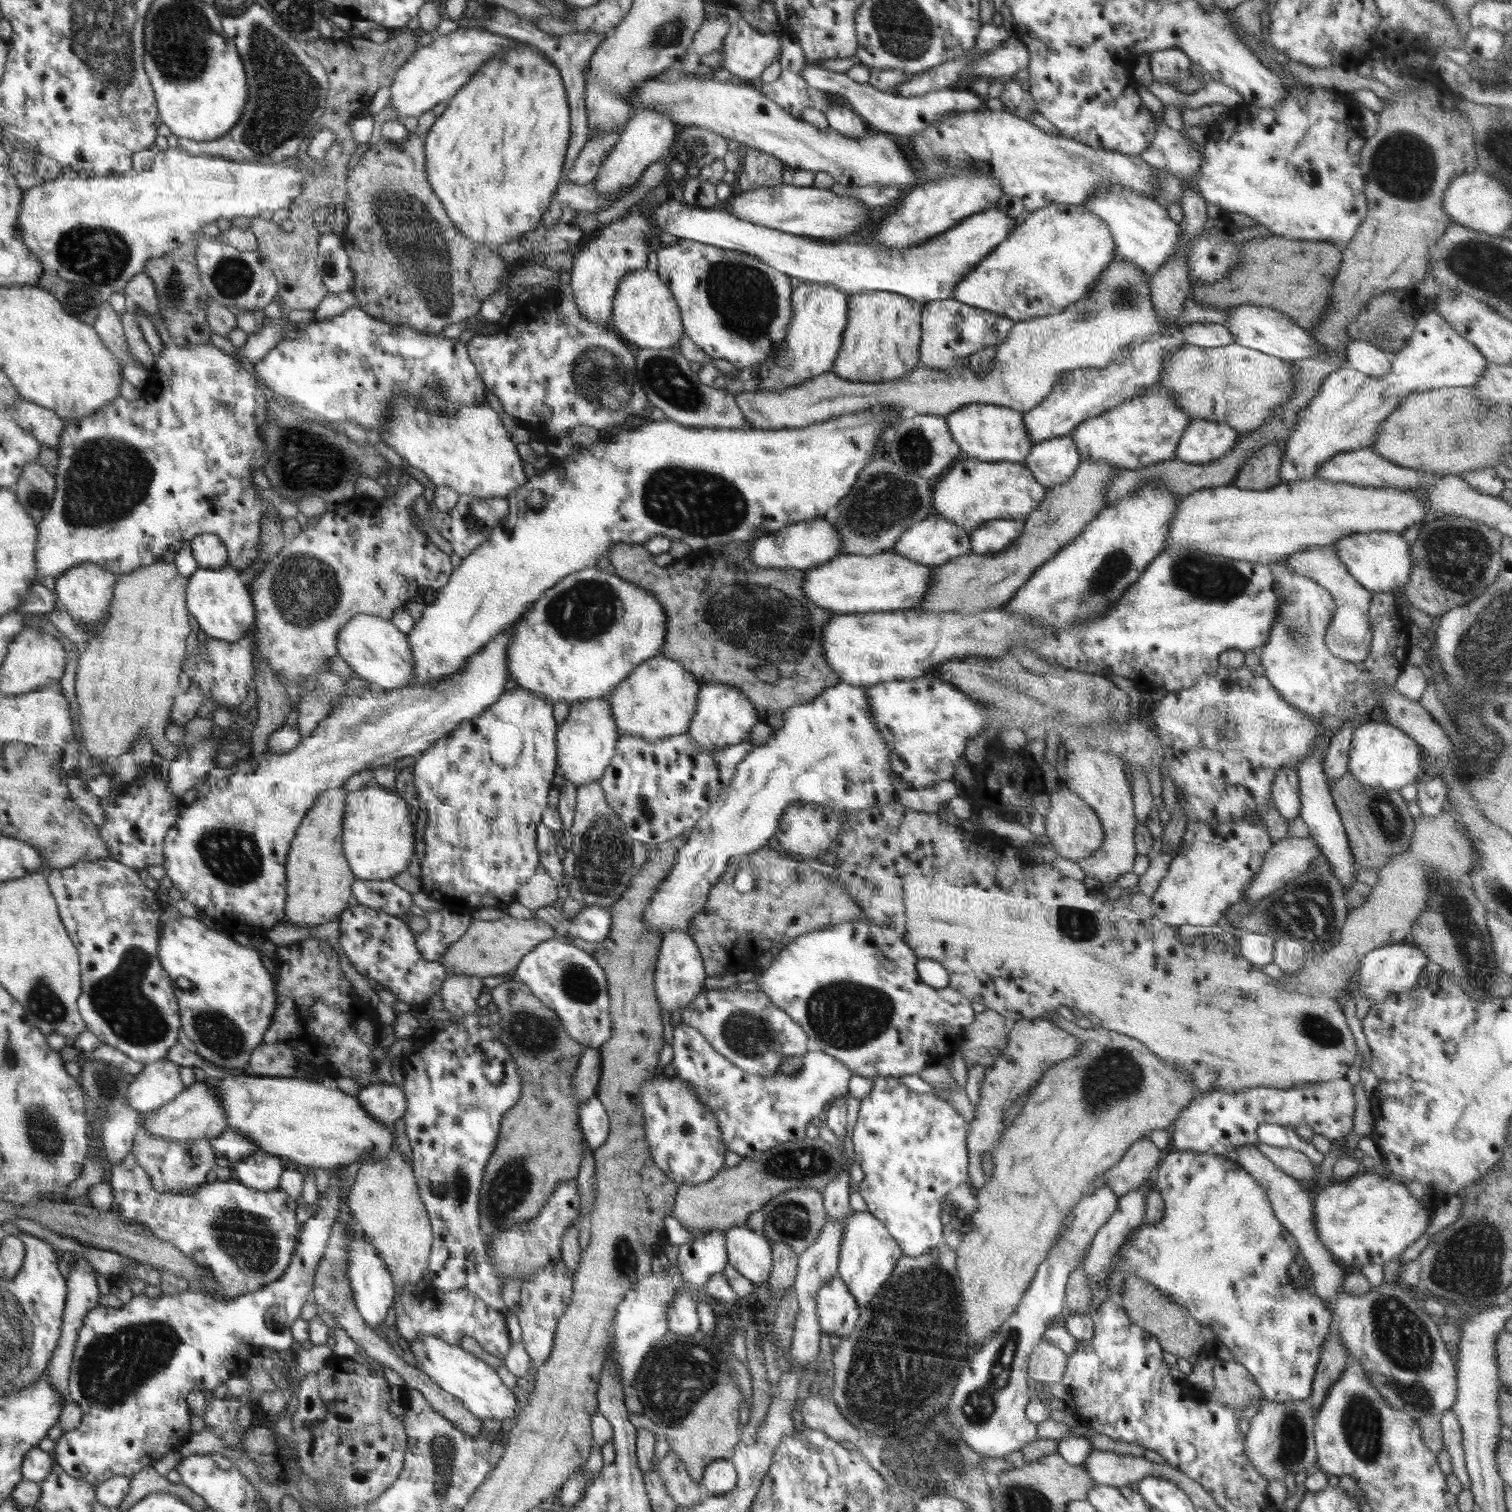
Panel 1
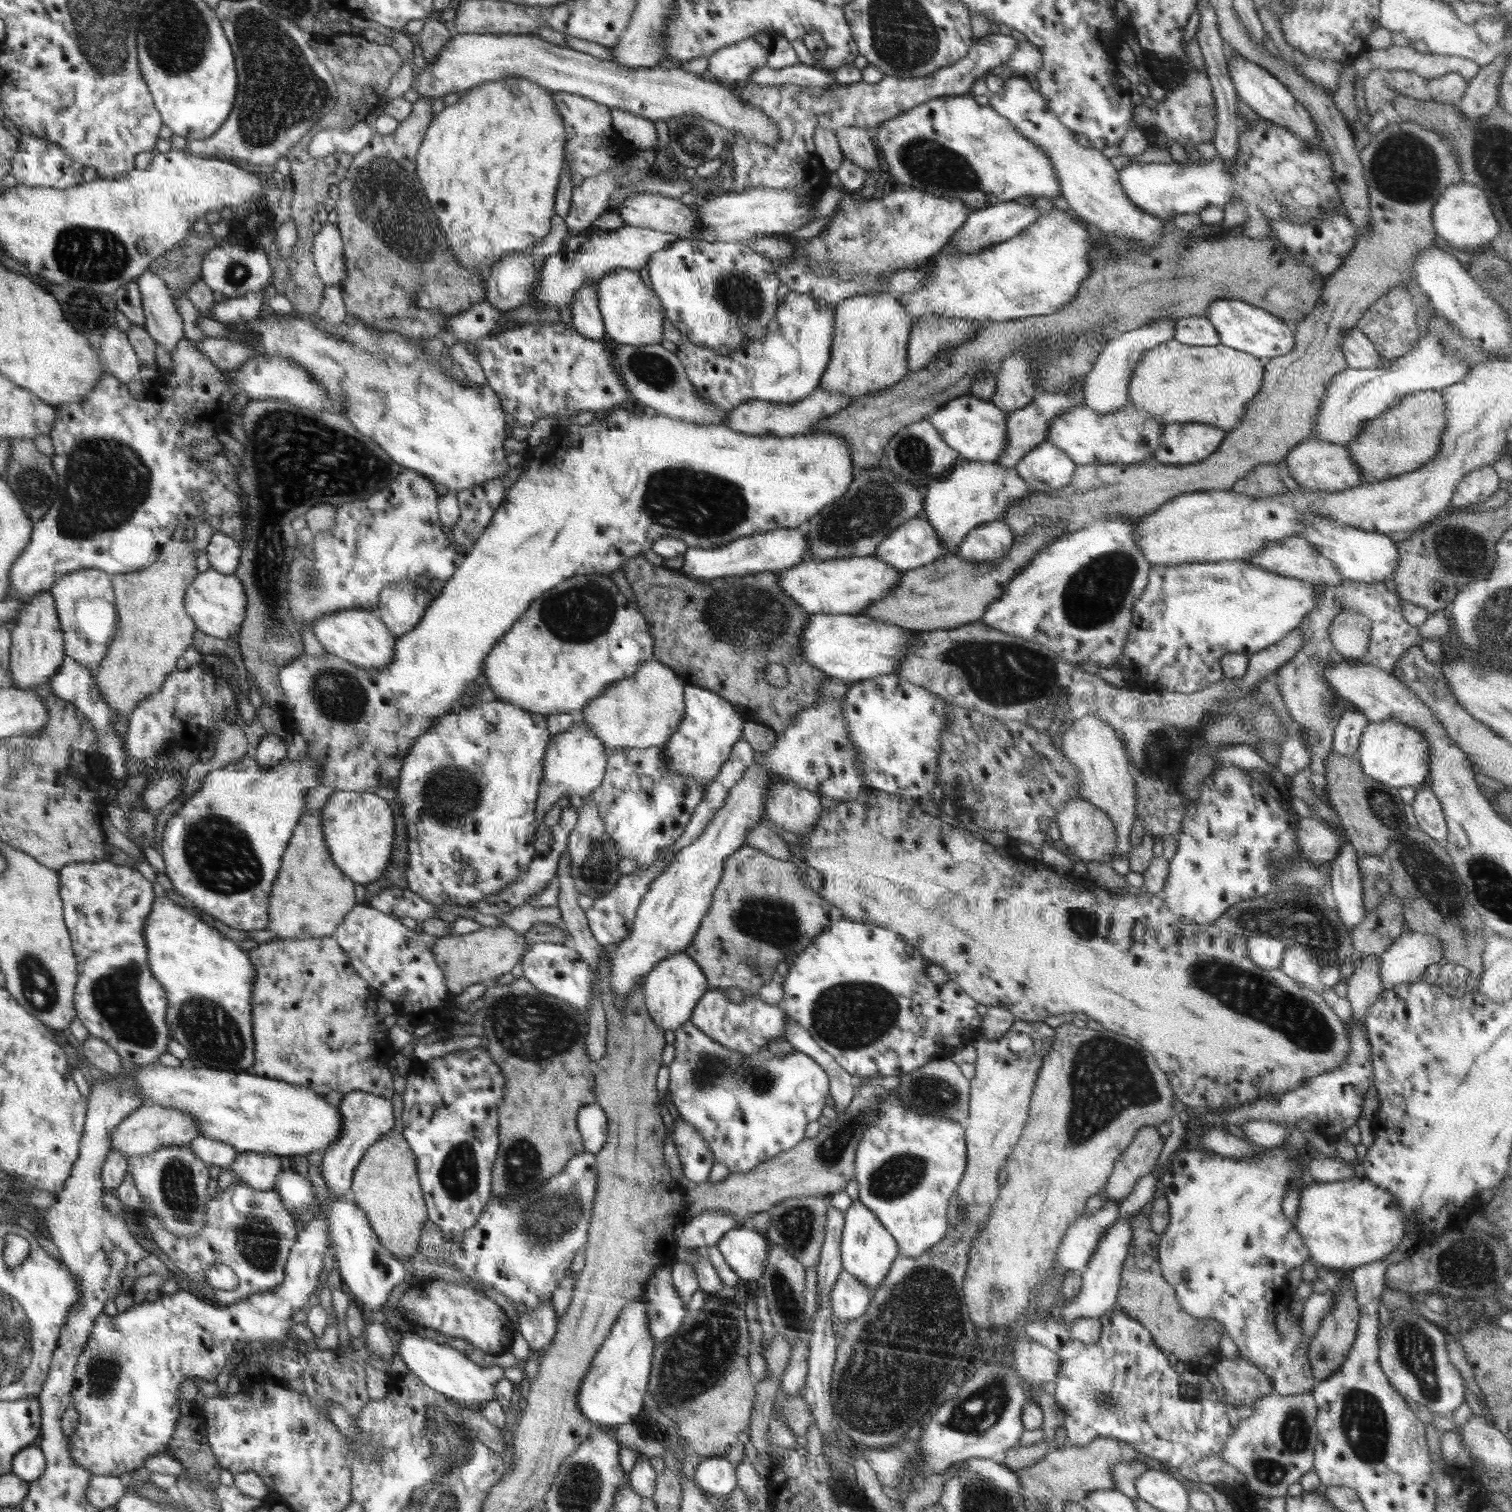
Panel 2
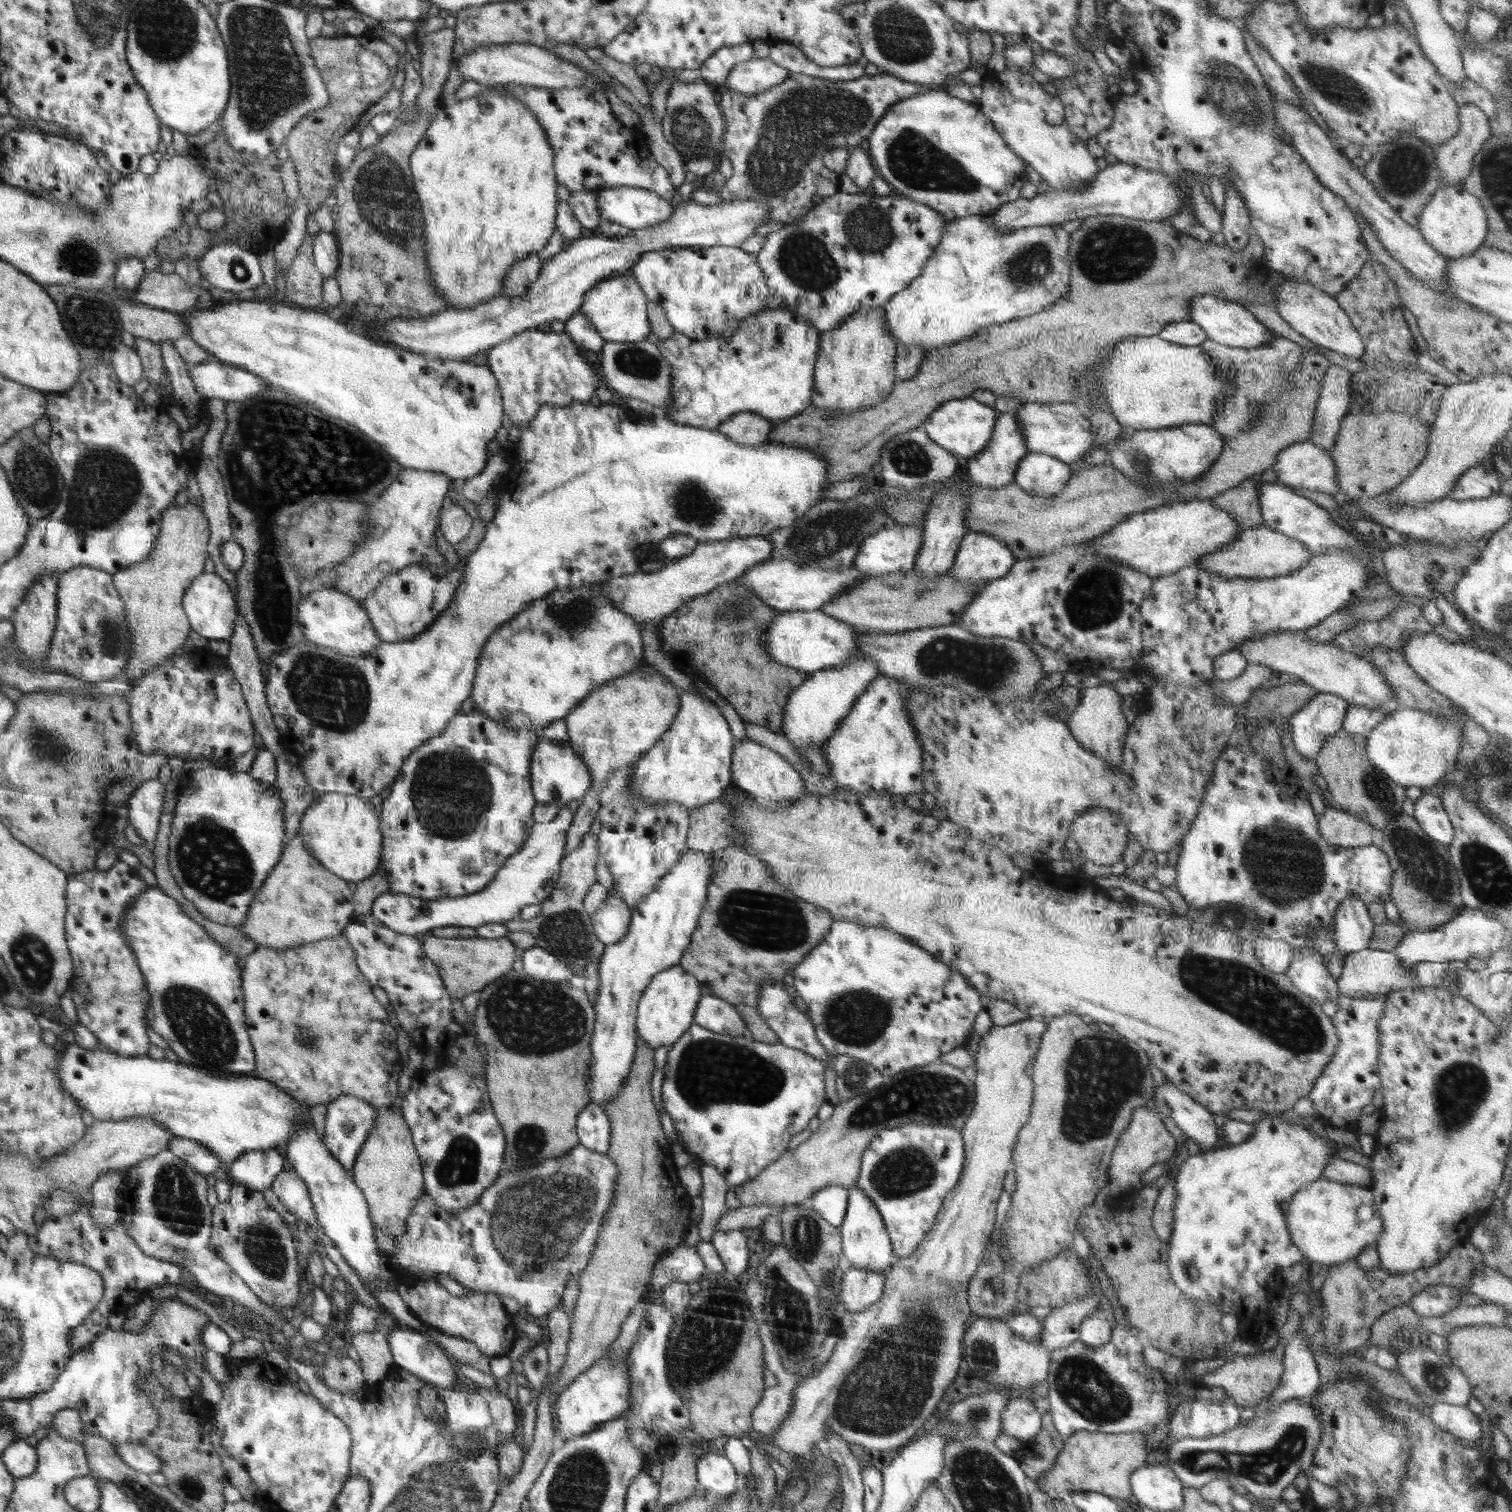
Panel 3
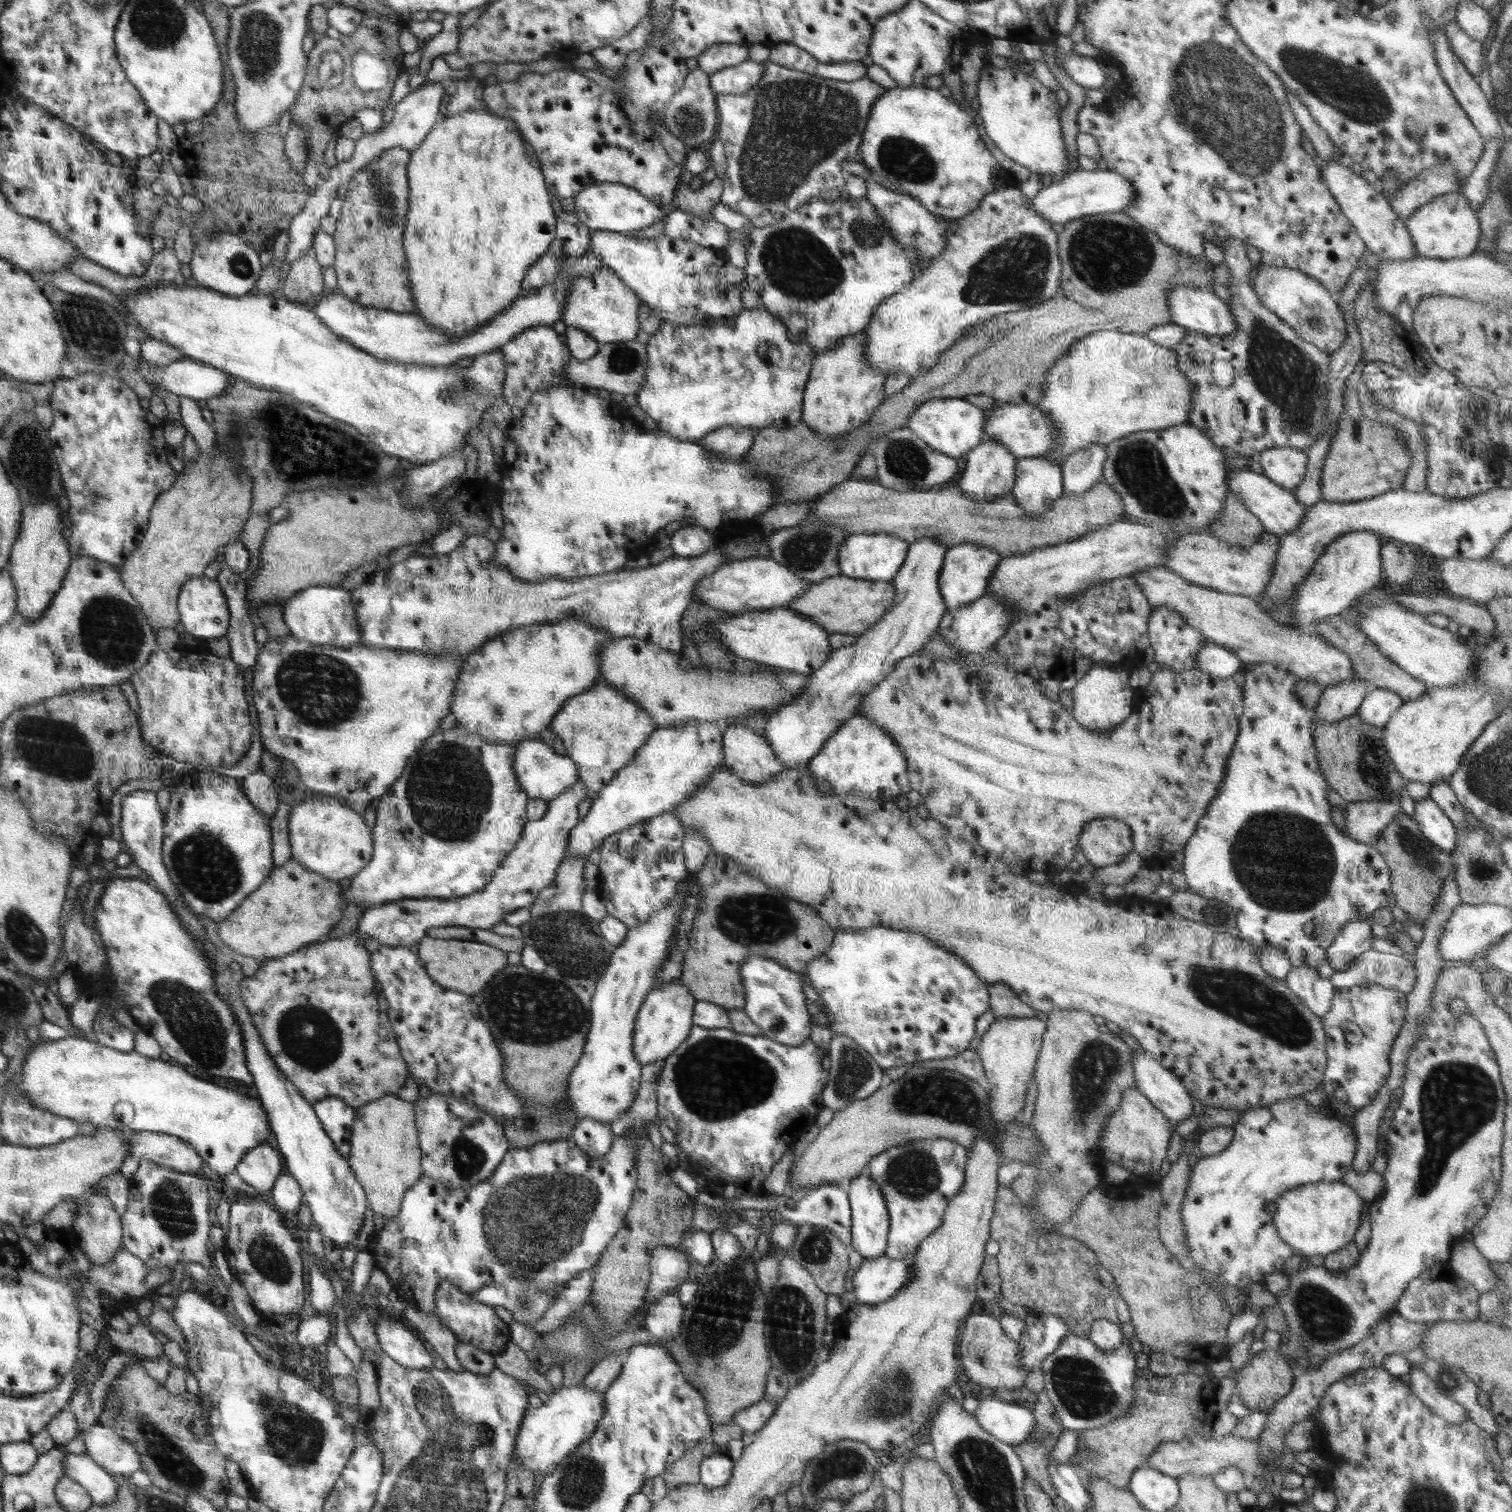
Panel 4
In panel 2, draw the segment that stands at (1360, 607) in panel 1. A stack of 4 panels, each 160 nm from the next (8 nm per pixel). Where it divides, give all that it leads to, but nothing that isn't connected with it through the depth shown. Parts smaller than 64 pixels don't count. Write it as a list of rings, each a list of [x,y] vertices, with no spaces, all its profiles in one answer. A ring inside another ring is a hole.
[[[1289,536],[1278,540],[1277,543],[1270,543],[1268,547],[1261,548],[1257,555],[1252,555],[1248,560],[1244,561],[1247,561],[1248,564],[1265,568],[1270,572],[1316,585],[1334,586],[1344,580],[1336,570],[1334,563],[1322,556],[1318,549],[1302,536]],[[1348,609],[1334,618],[1328,629],[1328,638],[1344,660],[1362,662],[1370,642],[1370,628],[1369,618]]]

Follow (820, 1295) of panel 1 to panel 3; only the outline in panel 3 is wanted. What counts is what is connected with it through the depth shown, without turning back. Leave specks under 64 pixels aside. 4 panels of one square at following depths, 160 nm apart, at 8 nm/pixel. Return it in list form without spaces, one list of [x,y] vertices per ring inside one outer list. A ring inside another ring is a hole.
[[[851,1267],[842,1275],[838,1302],[859,1313],[878,1302],[887,1274]]]

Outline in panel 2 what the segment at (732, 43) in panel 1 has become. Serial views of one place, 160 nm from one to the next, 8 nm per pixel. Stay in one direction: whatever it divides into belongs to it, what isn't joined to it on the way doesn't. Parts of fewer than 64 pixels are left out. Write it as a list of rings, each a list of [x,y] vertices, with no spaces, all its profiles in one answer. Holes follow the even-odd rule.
[[[753,37],[727,44],[710,56],[705,76],[732,86],[766,65],[768,52]]]

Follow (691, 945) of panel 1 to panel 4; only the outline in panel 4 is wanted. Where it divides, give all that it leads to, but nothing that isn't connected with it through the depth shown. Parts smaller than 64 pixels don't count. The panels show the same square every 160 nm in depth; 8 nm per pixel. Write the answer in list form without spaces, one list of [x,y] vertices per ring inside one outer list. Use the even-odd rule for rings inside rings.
[[[680,978],[650,990],[649,994],[645,996],[640,1014],[637,1016],[636,1032],[633,1039],[636,1059],[642,1065],[662,1062],[685,1042],[690,1031],[693,1030],[693,1016],[697,1001],[697,997],[689,991]]]

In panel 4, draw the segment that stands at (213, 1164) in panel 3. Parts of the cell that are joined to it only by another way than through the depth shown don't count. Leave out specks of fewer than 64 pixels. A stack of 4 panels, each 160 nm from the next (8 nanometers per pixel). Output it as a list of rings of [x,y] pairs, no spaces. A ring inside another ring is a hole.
[[[150,1131],[133,1132],[135,1133],[133,1154],[124,1160],[120,1168],[125,1177],[131,1177],[136,1172],[142,1159],[156,1161],[182,1173],[194,1173],[201,1166],[206,1167],[192,1145],[178,1136]]]

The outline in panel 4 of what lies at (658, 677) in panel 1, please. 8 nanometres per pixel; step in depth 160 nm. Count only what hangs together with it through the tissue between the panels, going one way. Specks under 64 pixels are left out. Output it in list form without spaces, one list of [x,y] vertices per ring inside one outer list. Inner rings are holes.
[[[599,683],[570,698],[554,716],[549,728],[562,739],[567,756],[572,757],[578,764],[580,780],[585,784],[588,800],[592,804],[600,792],[615,778],[617,772],[634,760],[636,752],[658,730],[658,724],[650,712],[646,712],[637,701],[630,700],[620,688],[614,688],[612,684]]]

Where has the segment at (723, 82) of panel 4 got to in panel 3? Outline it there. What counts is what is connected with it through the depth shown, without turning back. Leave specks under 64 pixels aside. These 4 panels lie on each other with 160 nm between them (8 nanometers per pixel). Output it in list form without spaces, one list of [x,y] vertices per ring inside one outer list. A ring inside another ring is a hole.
[[[769,56],[752,58],[734,66],[725,78],[724,86],[740,94],[754,94],[782,83],[791,74],[792,72],[776,64]]]

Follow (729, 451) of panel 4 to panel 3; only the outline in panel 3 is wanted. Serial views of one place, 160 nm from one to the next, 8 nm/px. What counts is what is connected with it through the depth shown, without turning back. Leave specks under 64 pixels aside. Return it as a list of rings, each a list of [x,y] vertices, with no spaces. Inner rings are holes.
[[[739,412],[717,426],[717,430],[730,440],[746,446],[766,443],[769,432],[774,428],[774,420],[753,412]]]

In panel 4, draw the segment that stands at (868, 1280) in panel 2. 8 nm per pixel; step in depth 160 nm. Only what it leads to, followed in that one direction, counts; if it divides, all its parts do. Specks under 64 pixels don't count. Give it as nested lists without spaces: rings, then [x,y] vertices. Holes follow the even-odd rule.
[[[860,1174],[846,1182],[849,1203],[851,1208],[851,1235],[853,1236],[851,1250],[856,1250],[866,1259],[875,1259],[884,1256],[887,1247],[890,1218],[884,1195],[878,1183],[868,1175]]]

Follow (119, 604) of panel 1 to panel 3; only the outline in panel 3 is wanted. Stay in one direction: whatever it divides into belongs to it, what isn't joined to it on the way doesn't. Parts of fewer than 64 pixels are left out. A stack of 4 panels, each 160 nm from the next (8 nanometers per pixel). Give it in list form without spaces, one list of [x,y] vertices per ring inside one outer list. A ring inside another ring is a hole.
[[[199,502],[183,506],[173,504],[162,514],[160,538],[150,558],[134,563],[113,573],[113,583],[125,604],[126,621],[132,633],[133,650],[126,664],[123,680],[132,686],[146,672],[156,670],[166,663],[170,654],[182,646],[192,626],[188,626],[184,614],[184,597],[197,576],[204,575],[205,562],[209,558],[208,517]]]

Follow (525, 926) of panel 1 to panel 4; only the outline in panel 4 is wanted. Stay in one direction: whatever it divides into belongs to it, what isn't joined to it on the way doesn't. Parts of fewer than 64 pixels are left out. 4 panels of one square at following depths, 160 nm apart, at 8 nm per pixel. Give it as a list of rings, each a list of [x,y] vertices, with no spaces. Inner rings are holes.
[[[424,936],[416,943],[418,957],[430,978],[438,984],[467,995],[480,994],[493,976],[500,974],[507,963],[506,950],[481,941],[464,939],[437,939]]]

